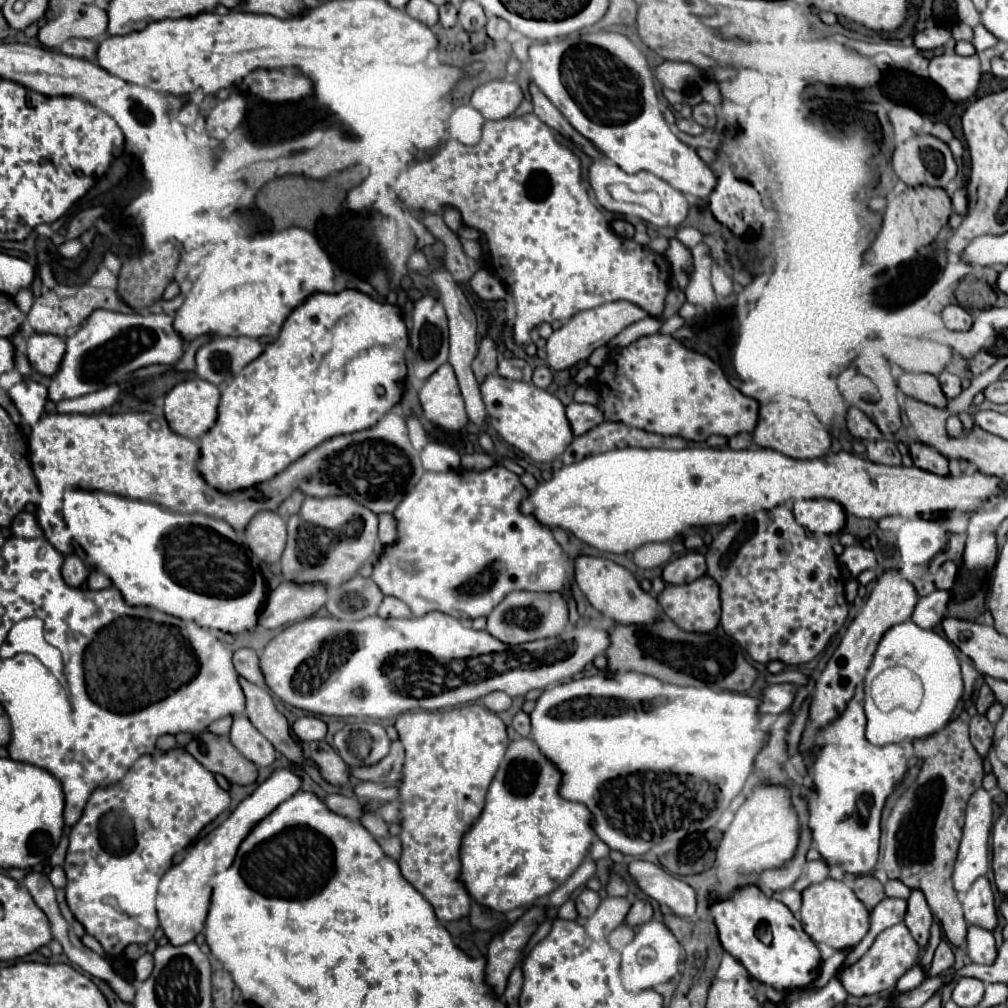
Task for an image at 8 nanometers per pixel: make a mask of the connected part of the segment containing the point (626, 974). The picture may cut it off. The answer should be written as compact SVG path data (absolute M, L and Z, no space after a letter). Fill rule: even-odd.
M649 920L647 924L637 928L633 942L629 942L621 950L621 978L625 990L641 992L675 978L679 974L679 960L681 944L677 942L675 934L665 926L663 920Z

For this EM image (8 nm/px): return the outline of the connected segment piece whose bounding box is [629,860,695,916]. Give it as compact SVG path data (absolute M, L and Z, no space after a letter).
M633 860L629 864L629 874L637 880L639 888L647 896L657 900L659 904L667 904L677 916L695 914L695 890L683 880L665 872L661 866L643 860Z

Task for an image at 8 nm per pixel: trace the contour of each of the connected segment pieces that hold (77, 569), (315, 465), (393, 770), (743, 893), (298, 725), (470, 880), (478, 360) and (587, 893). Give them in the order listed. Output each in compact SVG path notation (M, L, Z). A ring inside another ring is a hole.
M77 556L65 558L65 562L63 562L63 578L65 578L67 586L73 586L73 588L83 586L85 580L87 580L85 564Z
M99 412L99 414L43 414L35 428L29 434L29 450L31 450L31 466L33 474L39 482L41 494L53 494L59 496L67 488L79 488L81 490L101 490L111 492L125 498L139 498L153 504L159 504L173 512L201 512L209 514L213 518L221 518L229 522L237 532L245 530L245 524L259 512L259 510L277 510L279 504L291 496L295 488L301 488L305 494L323 498L323 496L337 496L347 494L373 510L375 514L381 512L393 512L395 506L401 502L409 486L415 486L425 472L419 460L419 452L411 446L407 436L405 418L393 412L387 412L375 426L369 430L353 432L353 434L341 434L337 438L329 438L321 442L321 446L315 446L309 450L309 454L301 456L297 462L293 462L287 470L277 474L275 478L249 488L243 492L223 494L219 490L211 490L211 486L195 472L195 462L199 456L199 448L195 442L179 436L173 432L165 420L155 428L153 426L155 416L149 412Z
M399 740L391 744L391 750L377 766L359 766L359 768L349 768L349 776L359 778L359 780L371 780L379 784L397 784L401 778L403 770L403 746Z
M739 886L727 900L709 904L709 914L715 920L723 948L737 958L755 980L777 990L801 990L813 980L813 970L821 960L819 950L803 932L801 922L783 902L765 896L757 886ZM761 924L771 928L773 940L769 946L763 944L755 934Z
M305 716L305 718L299 718L299 720L293 724L293 730L295 730L295 734L299 736L299 740L303 740L303 742L313 742L313 740L323 740L323 738L325 738L325 734L327 734L327 724L325 724L321 718Z
M531 738L509 744L503 762L489 786L485 810L461 840L459 880L469 896L495 912L531 906L559 888L589 852L593 830L585 804L563 800L557 794L561 774L539 752Z
M483 338L483 340L481 340L481 346L479 346L479 350L477 350L477 356L475 356L473 364L471 364L471 368L473 368L473 372L475 372L475 376L477 376L479 382L481 382L485 376L489 376L489 374L495 372L497 362L493 362L493 358L497 358L497 348L495 348L493 340Z
M585 888L585 890L579 894L579 898L575 900L579 916L583 916L583 914L593 914L593 910L597 910L599 902L601 902L599 894L593 892L593 890L589 890L589 888Z

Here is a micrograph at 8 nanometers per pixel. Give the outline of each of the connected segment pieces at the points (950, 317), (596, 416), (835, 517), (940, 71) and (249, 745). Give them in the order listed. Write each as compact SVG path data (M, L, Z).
M957 304L947 306L941 316L943 316L943 322L945 322L945 326L947 326L949 330L965 332L965 330L969 330L969 328L973 326L973 318L969 316L969 312L963 310L963 308L957 306Z
M571 402L567 406L567 418L569 418L569 424L571 424L573 436L581 436L587 430L591 430L597 424L603 422L603 414L601 414L601 410L597 406L577 404L577 402Z
M825 498L799 500L793 504L793 514L809 536L841 534L847 518L839 502L825 500Z
M959 54L935 56L929 62L929 78L939 84L951 100L967 100L979 86L979 58Z
M235 716L231 734L229 734L233 746L251 762L255 762L259 768L271 766L277 758L275 748L271 746L271 742L259 734L253 724L249 722L247 716Z

